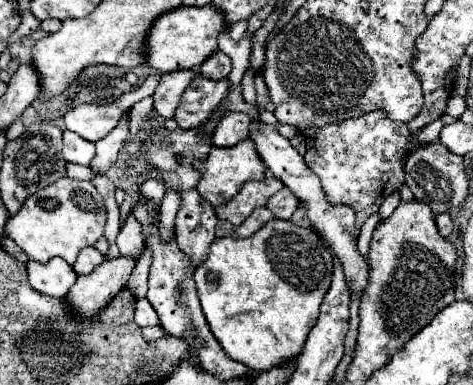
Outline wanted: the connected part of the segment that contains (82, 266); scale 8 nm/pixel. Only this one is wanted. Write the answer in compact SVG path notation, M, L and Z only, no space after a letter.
M83 248L77 256L77 262L73 264L73 270L77 276L81 274L91 274L105 258L97 252L97 248Z

